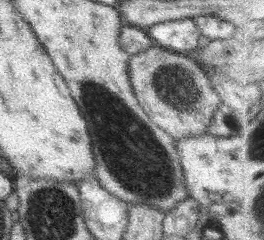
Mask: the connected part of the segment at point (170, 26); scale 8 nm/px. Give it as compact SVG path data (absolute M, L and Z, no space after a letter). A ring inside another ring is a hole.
M193 19L161 22L145 31L155 44L175 53L191 55L204 41Z

